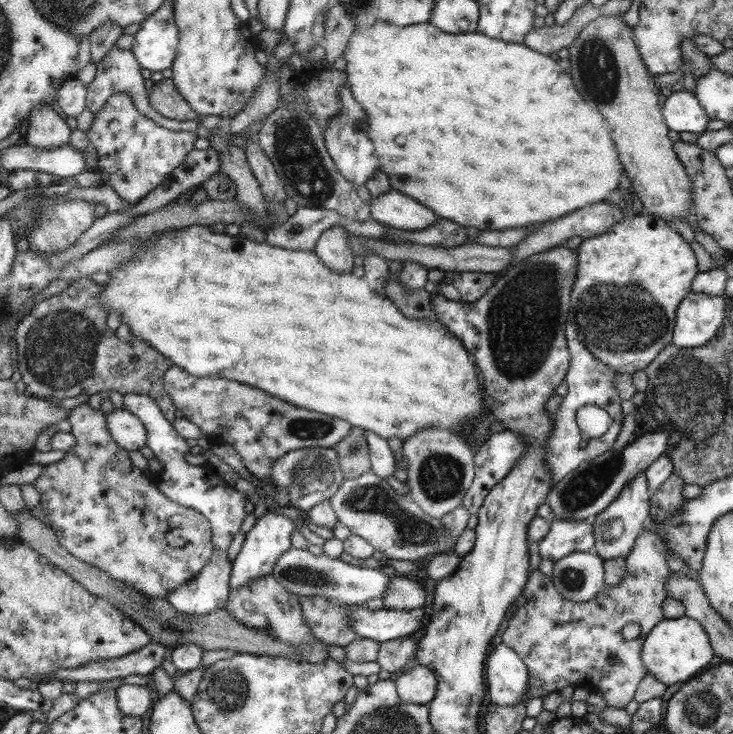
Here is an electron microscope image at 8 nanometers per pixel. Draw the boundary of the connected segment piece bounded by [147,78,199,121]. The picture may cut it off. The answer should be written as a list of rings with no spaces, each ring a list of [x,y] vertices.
[[[171,79],[153,83],[147,95],[151,108],[163,118],[188,121],[198,120],[198,114],[181,98]]]

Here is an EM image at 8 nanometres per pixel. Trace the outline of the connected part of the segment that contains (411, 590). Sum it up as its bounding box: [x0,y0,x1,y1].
[382,576,425,610]

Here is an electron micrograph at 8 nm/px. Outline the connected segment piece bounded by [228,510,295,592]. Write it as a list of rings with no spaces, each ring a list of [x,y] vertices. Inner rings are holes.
[[[266,510],[262,516],[256,518],[251,529],[244,534],[241,550],[233,560],[233,570],[228,580],[230,592],[249,584],[253,579],[271,575],[281,554],[289,550],[289,538],[293,530],[293,522],[279,513]]]

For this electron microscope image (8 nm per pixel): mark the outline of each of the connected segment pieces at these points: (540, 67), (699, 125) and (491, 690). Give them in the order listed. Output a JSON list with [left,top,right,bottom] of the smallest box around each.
[[342,20,622,232],[661,89,710,135],[485,643,528,706]]

